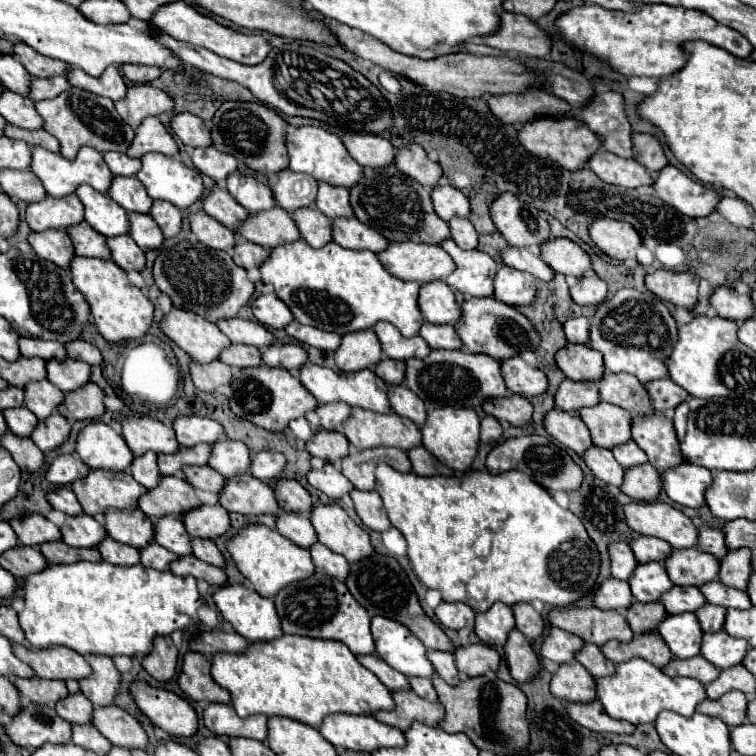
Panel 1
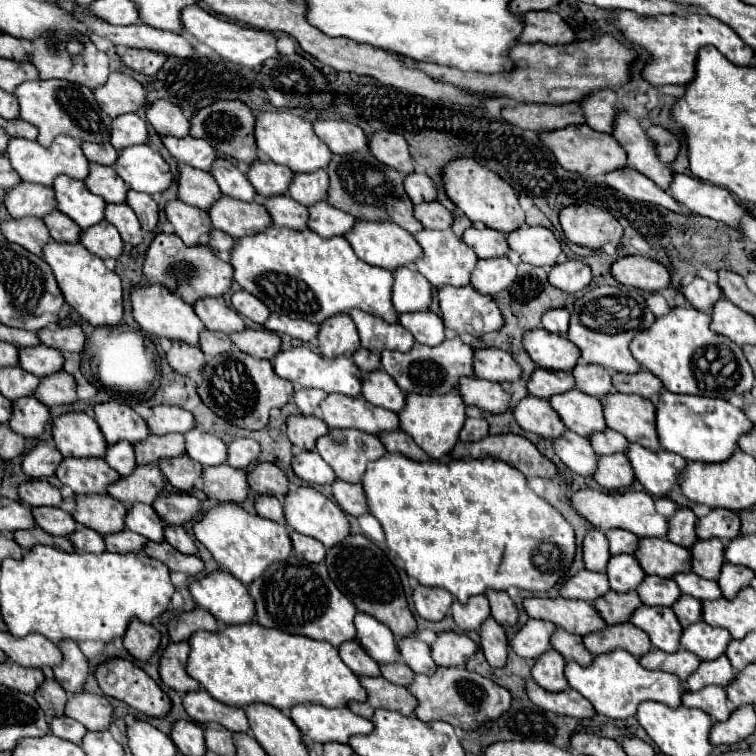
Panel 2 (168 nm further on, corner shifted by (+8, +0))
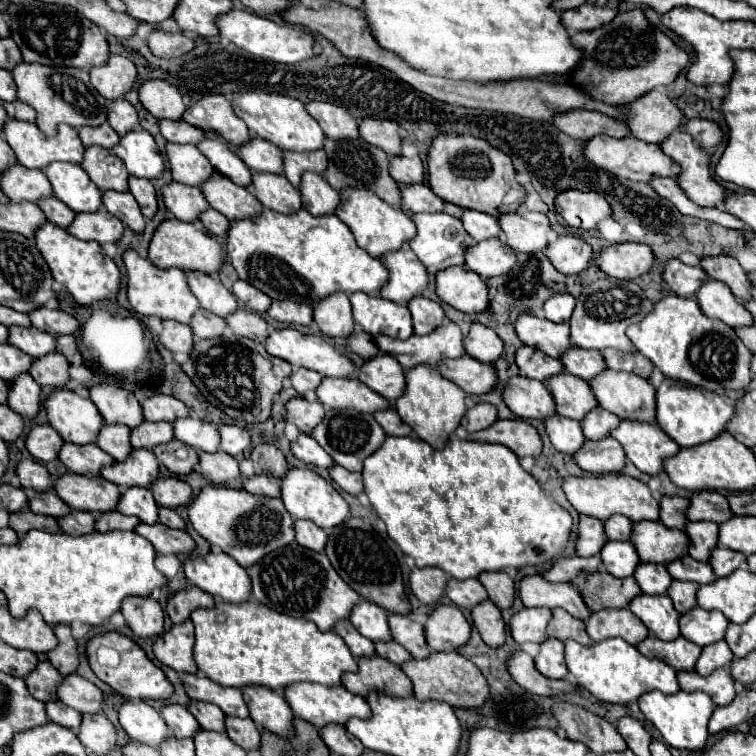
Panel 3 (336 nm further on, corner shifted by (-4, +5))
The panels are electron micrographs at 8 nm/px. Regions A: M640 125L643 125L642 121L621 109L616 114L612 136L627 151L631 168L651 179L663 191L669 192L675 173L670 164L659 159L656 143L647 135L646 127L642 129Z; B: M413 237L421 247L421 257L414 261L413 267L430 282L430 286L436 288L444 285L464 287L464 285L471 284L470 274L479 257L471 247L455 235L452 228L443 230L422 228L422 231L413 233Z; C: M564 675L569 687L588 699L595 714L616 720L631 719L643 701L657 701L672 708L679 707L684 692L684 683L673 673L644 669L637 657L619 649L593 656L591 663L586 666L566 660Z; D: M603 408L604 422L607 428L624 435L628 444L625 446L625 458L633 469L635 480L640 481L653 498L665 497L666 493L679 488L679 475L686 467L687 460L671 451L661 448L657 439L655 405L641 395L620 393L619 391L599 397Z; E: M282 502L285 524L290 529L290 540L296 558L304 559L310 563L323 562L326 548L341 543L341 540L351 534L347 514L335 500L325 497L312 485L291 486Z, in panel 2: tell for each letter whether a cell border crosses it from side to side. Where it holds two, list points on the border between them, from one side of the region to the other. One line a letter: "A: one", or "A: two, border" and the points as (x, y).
A: one
B: one
C: one
D: two, border (629, 442), (637, 442), (652, 449), (660, 448)
E: two, border (290, 531), (294, 530), (316, 538), (325, 548)

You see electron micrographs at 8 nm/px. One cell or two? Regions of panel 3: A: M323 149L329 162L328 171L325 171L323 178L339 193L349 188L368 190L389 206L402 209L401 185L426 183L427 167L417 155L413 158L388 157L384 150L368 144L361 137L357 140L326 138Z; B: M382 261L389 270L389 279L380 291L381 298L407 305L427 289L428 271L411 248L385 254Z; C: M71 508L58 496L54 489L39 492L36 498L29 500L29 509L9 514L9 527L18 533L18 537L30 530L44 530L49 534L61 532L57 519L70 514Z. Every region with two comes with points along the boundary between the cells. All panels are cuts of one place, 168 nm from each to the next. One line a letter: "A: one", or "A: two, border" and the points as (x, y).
A: two, border (389, 157), (390, 164), (388, 168), (390, 175), (400, 185)
B: one
C: two, border (28, 509), (36, 513), (51, 515), (56, 519)

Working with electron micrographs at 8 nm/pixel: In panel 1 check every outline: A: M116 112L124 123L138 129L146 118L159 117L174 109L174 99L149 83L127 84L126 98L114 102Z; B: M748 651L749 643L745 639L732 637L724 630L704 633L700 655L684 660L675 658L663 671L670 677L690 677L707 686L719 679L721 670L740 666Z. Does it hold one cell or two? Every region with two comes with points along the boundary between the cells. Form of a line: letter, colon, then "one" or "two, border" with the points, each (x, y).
A: one
B: two, border (701, 653), (711, 662), (721, 669)

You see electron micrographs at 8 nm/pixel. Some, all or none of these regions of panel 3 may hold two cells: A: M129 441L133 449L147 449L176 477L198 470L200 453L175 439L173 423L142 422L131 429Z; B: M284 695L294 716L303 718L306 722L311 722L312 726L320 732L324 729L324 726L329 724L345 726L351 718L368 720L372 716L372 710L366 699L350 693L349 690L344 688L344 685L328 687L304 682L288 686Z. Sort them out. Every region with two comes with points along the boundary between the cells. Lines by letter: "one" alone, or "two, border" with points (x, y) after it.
A: two, border (175, 439), (154, 445), (151, 448), (152, 450)
B: one

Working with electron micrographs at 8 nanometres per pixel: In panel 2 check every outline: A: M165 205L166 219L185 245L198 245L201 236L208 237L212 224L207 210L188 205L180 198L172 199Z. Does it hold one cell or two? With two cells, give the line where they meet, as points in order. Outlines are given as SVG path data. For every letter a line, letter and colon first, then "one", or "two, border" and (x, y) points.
A: one

